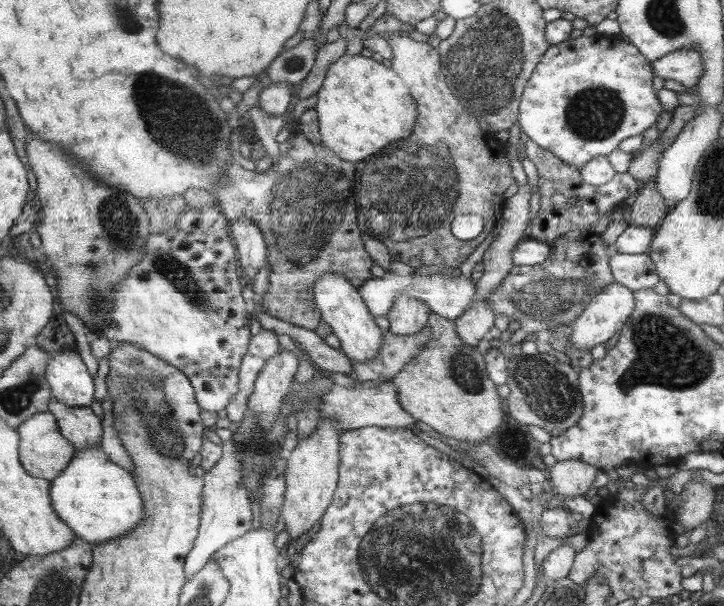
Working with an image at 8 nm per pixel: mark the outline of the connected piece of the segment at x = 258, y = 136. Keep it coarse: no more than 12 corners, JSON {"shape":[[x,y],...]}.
{"shape":[[256,104],[247,112],[253,140],[261,142],[271,167],[280,157],[275,137],[285,124],[271,117]]}

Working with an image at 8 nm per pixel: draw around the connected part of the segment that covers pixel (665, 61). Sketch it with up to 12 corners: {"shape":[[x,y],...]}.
{"shape":[[693,48],[673,50],[651,63],[655,76],[689,88],[703,74]]}

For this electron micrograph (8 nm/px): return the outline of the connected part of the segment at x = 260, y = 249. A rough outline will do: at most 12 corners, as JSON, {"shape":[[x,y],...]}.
{"shape":[[239,217],[231,239],[248,282],[263,267],[266,245],[257,225]]}

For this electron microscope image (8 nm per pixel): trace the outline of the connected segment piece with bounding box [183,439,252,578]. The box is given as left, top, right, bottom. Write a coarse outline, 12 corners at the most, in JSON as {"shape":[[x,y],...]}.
{"shape":[[237,444],[201,476],[202,518],[183,570],[195,574],[251,529]]}

